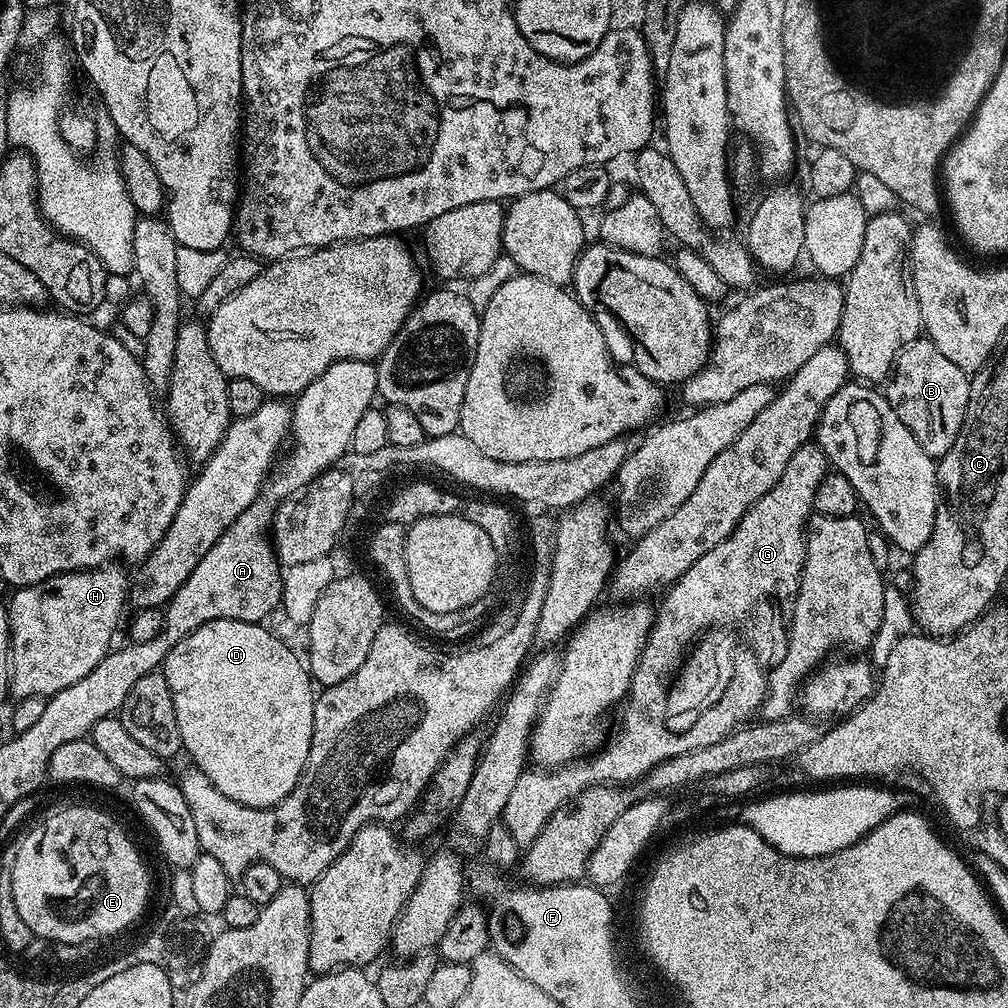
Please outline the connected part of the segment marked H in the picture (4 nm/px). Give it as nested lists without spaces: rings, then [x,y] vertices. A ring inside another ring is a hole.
[[[105,566],[103,568],[88,568],[84,572],[63,572],[61,576],[54,578],[46,578],[46,582],[38,582],[34,586],[26,586],[25,588],[15,589],[11,594],[12,601],[6,604],[8,610],[8,690],[13,701],[24,700],[28,696],[43,696],[45,698],[58,694],[62,690],[66,690],[66,686],[74,686],[74,682],[79,682],[82,678],[86,678],[86,674],[90,674],[90,670],[94,670],[94,666],[98,666],[98,662],[102,662],[102,658],[107,656],[113,647],[112,635],[116,632],[116,627],[120,624],[120,611],[124,608],[124,600],[126,604],[126,593],[130,588],[129,577],[124,577],[124,572],[120,566]]]

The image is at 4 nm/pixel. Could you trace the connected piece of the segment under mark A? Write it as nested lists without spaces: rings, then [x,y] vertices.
[[[343,360],[331,364],[318,378],[314,378],[314,382],[310,382],[310,386],[306,386],[304,392],[295,397],[294,403],[291,405],[292,431],[290,440],[293,444],[292,449],[290,449],[291,444],[287,449],[287,452],[289,451],[288,461],[281,468],[279,465],[269,475],[266,487],[261,491],[260,497],[249,508],[242,510],[242,514],[238,514],[238,518],[226,529],[222,538],[218,538],[218,542],[214,542],[214,546],[210,546],[210,550],[206,550],[206,554],[198,562],[198,566],[194,566],[190,578],[186,578],[186,582],[182,582],[182,586],[178,586],[175,594],[168,599],[168,603],[163,609],[164,628],[156,635],[155,639],[157,645],[164,644],[165,649],[170,649],[178,642],[182,642],[182,638],[194,634],[194,630],[206,626],[206,622],[215,620],[237,620],[238,622],[259,624],[267,621],[267,616],[281,607],[284,577],[282,565],[276,557],[276,549],[272,546],[270,535],[276,506],[286,499],[295,497],[301,490],[307,489],[317,476],[324,475],[342,458],[344,453],[351,449],[357,423],[361,421],[362,414],[366,414],[373,407],[372,399],[375,401],[377,396],[376,364],[371,360]]]

